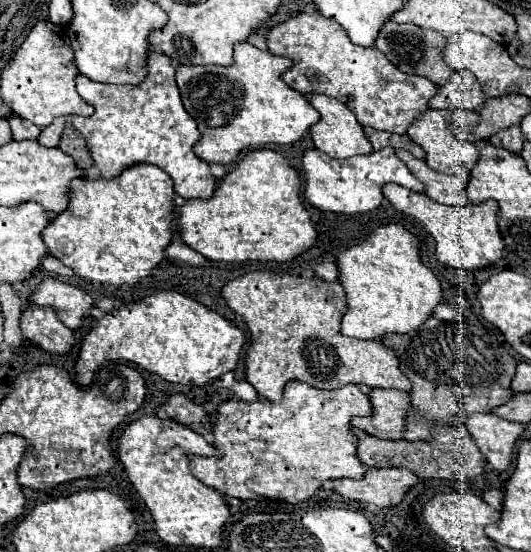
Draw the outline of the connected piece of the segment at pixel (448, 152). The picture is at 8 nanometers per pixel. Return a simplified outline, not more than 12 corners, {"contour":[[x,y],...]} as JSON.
{"contour":[[429,108],[407,134],[437,172],[471,170],[475,144],[453,128],[477,124],[477,112]]}

